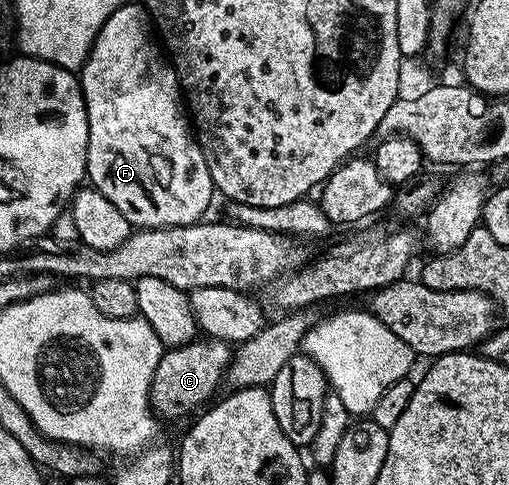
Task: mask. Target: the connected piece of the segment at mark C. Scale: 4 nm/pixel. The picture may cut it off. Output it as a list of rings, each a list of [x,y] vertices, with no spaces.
[[[194,338],[188,344],[166,347],[159,358],[159,366],[155,366],[155,374],[151,378],[150,407],[155,409],[156,415],[162,421],[177,420],[180,416],[192,417],[218,395],[217,387],[219,389],[222,387],[230,359],[230,345],[223,340]]]

